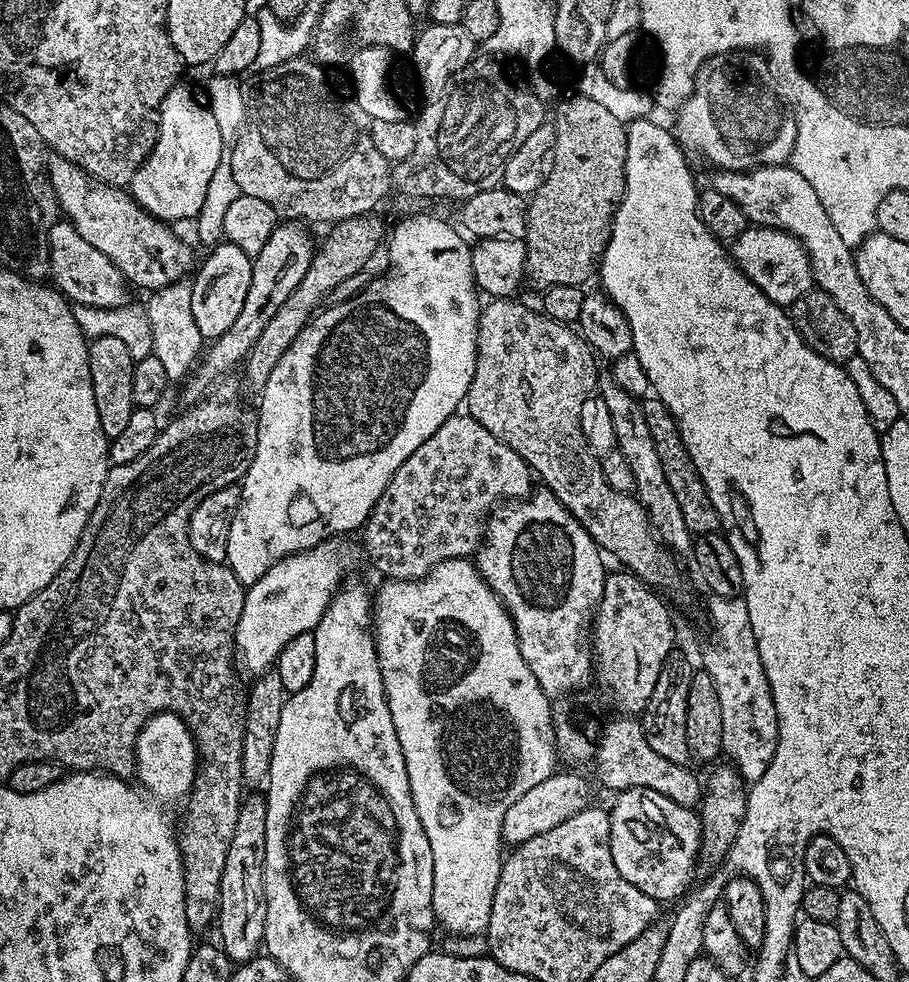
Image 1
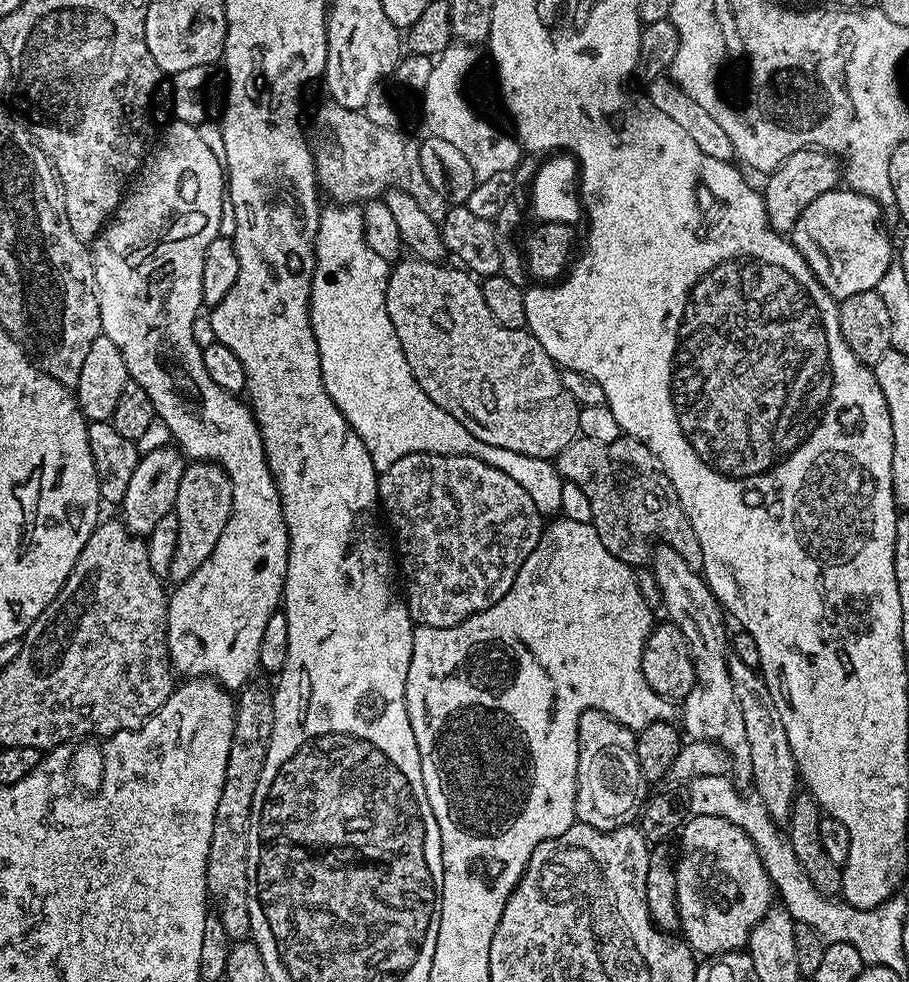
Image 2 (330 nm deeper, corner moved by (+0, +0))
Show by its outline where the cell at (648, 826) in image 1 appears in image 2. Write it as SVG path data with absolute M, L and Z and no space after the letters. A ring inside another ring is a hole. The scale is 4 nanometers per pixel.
M692 816L685 823L679 840L680 852L678 848L674 863L676 909L683 939L693 953L704 958L741 951L751 931L774 904L772 879L766 874L754 842L726 818L701 816Z

